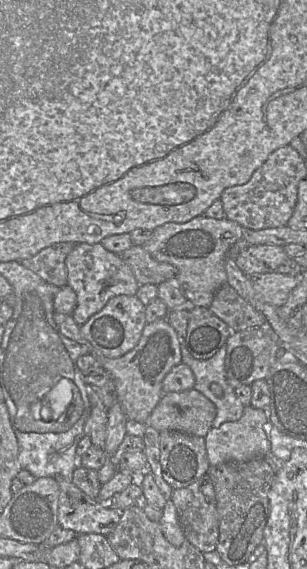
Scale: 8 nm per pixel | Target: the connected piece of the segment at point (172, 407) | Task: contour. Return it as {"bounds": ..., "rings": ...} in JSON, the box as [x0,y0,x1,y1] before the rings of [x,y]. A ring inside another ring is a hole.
{"bounds":[147,389,216,437],"rings":[[[195,389],[163,393],[147,425],[161,431],[179,431],[205,437],[216,416],[215,405]]]}

